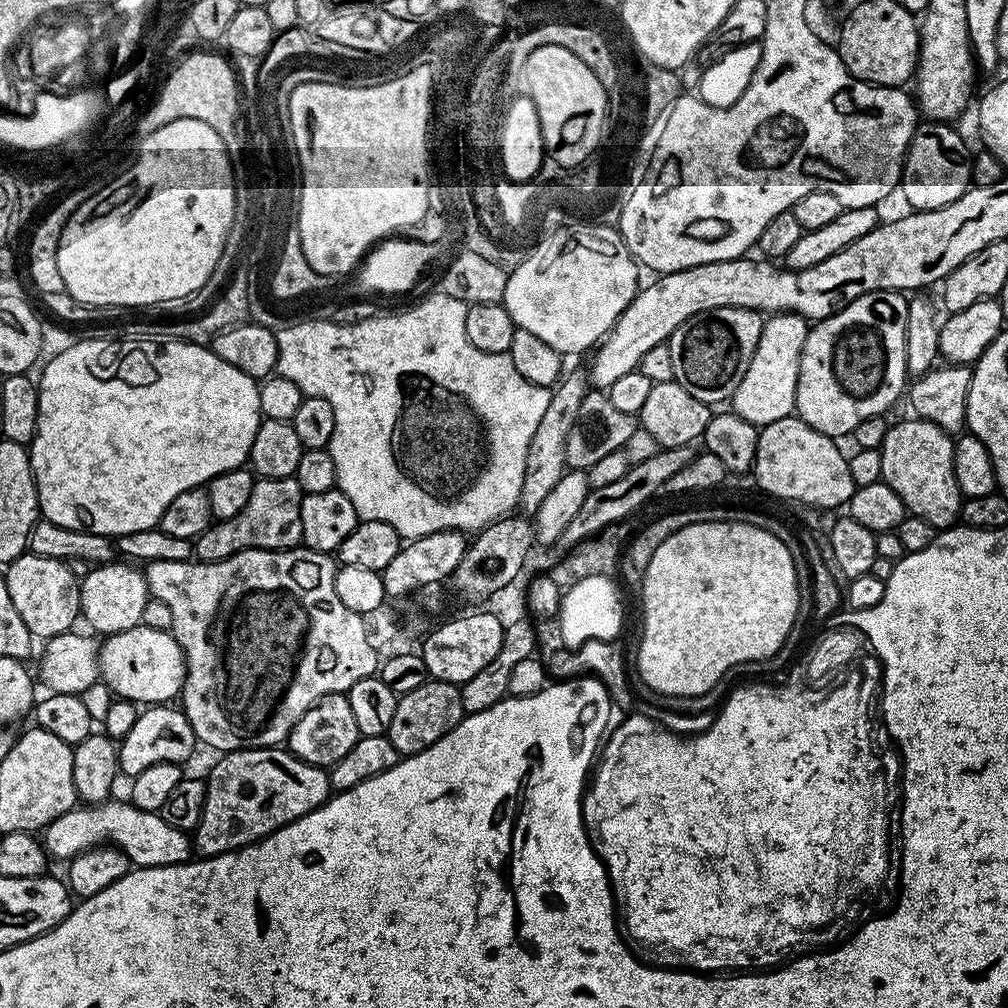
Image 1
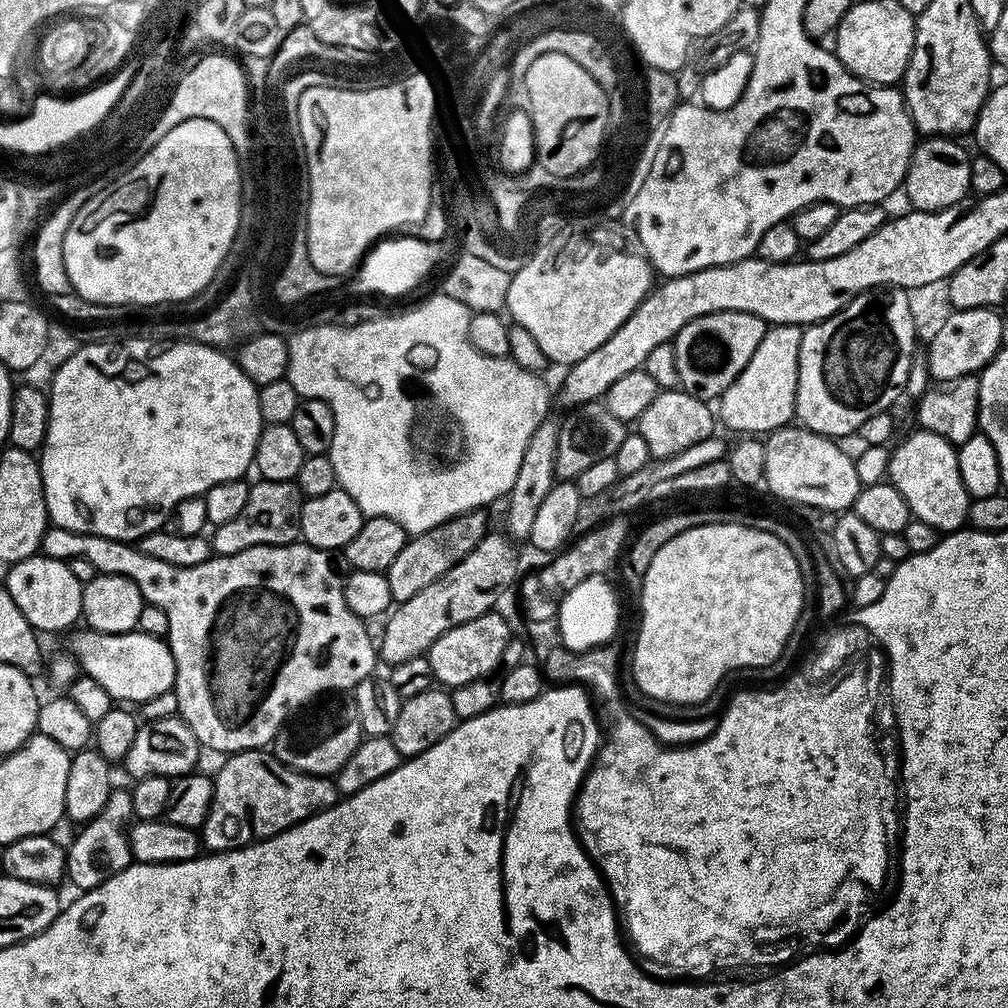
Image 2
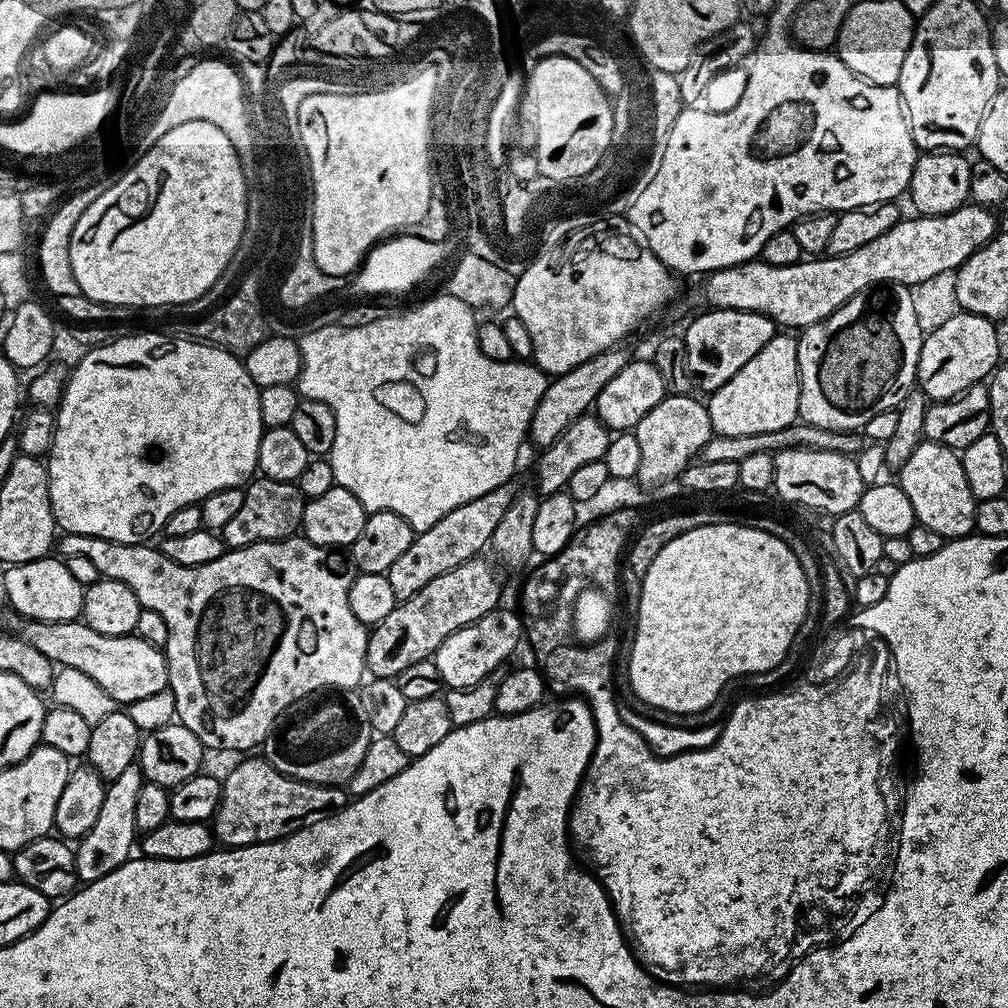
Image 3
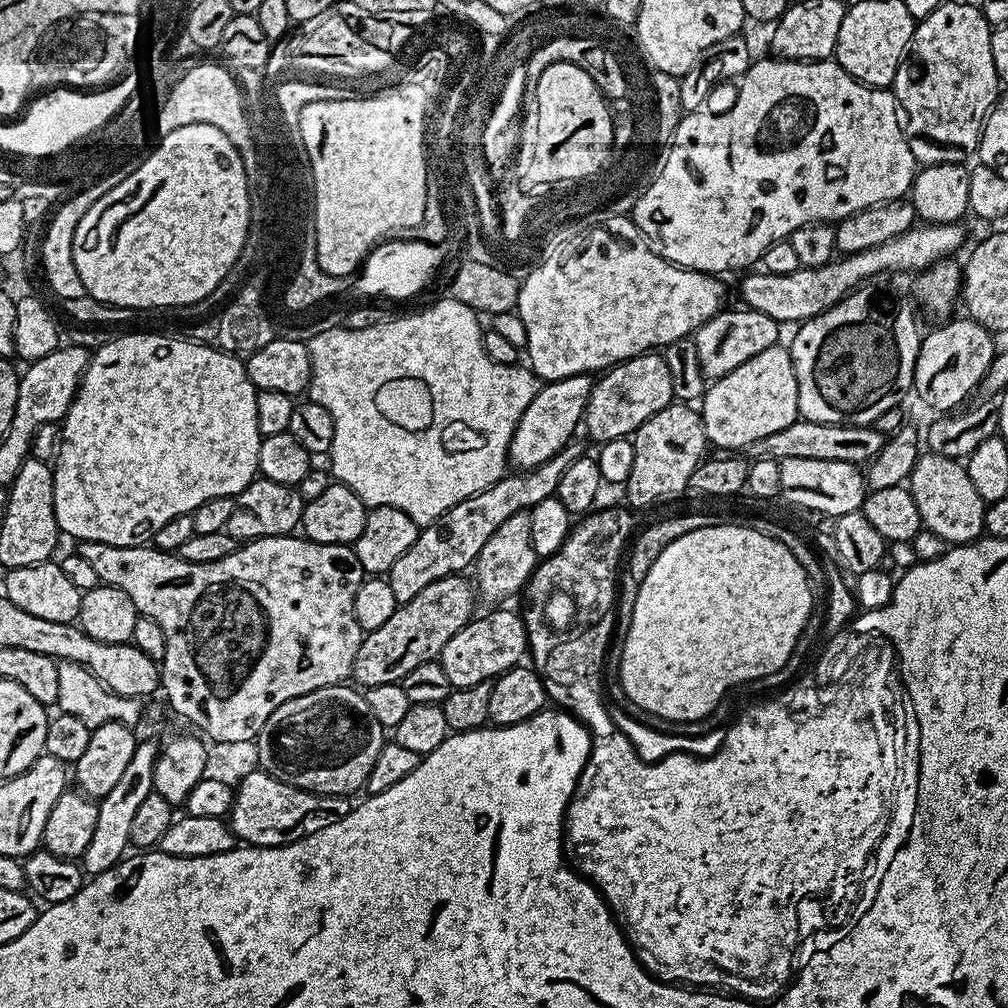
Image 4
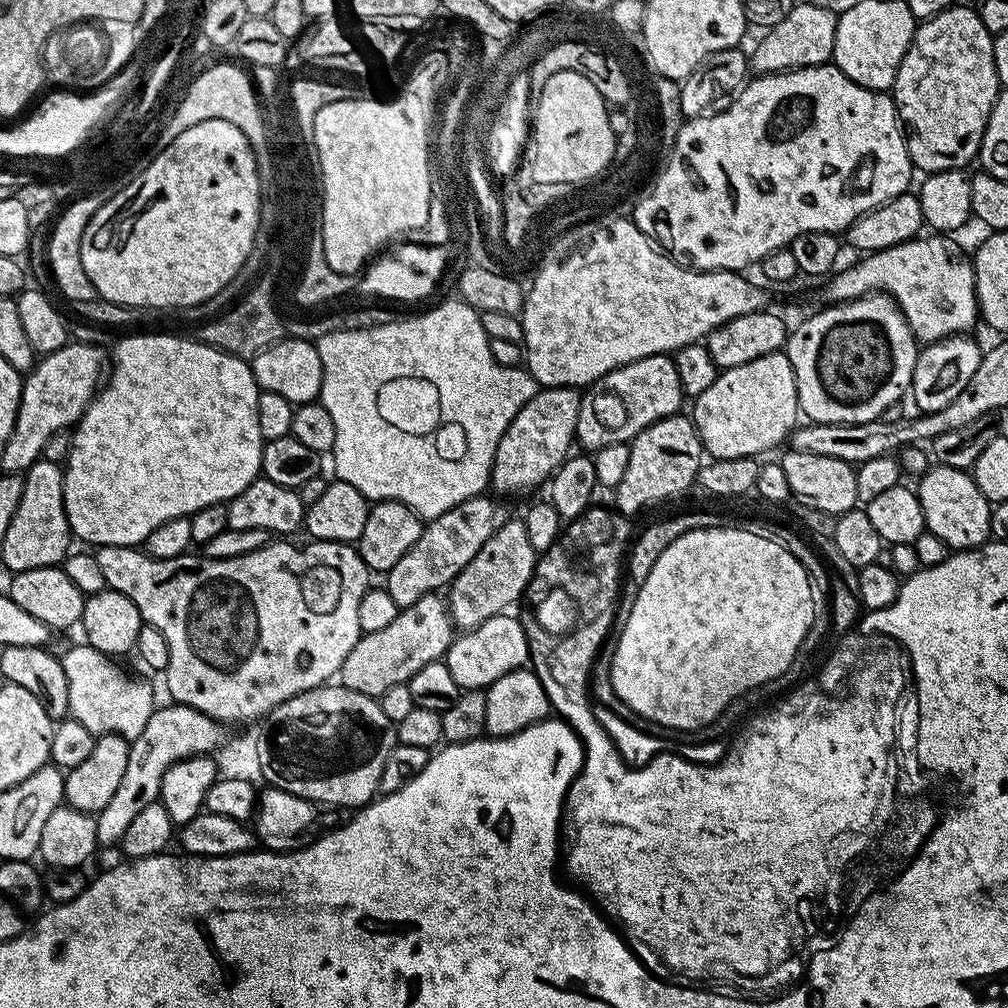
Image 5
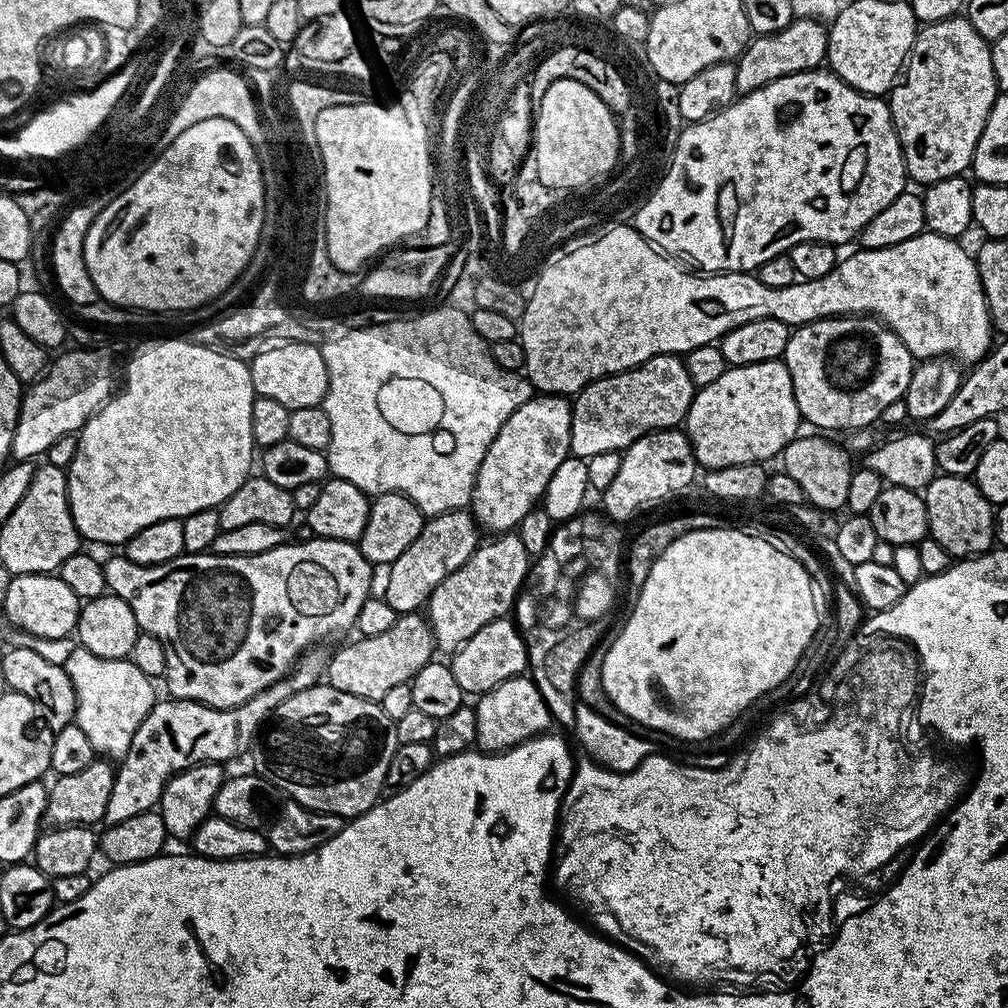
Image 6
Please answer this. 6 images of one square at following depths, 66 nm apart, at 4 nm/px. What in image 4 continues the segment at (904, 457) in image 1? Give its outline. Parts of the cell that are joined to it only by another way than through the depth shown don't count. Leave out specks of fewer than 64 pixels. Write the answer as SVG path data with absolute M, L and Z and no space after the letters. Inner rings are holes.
M924 454L916 461L910 477L910 491L918 506L923 527L929 528L949 545L970 544L985 535L984 509L986 501L974 490L967 467L949 456Z

